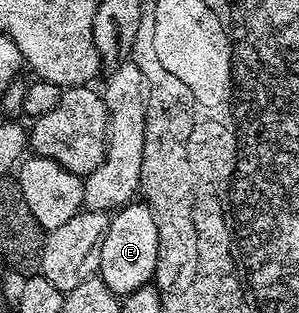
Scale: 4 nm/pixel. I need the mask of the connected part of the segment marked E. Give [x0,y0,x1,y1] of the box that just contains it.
[97,203,159,295]

